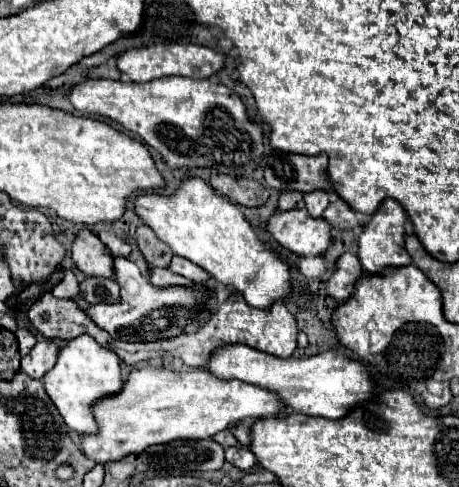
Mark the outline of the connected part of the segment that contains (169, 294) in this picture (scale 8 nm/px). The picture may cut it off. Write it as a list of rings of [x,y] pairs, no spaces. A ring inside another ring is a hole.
[[[114,258],[114,278],[120,284],[120,300],[114,304],[96,304],[86,308],[86,314],[102,326],[114,340],[124,342],[150,342],[150,340],[166,340],[180,336],[190,328],[190,314],[194,314],[194,306],[202,302],[202,294],[210,294],[210,286],[194,284],[194,286],[168,286],[166,290],[158,290],[158,286],[150,284],[144,278],[134,262],[128,258]]]

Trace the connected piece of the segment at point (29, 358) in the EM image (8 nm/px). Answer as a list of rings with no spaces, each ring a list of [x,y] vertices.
[[[40,340],[26,356],[22,356],[22,372],[30,378],[42,378],[56,362],[58,346],[52,340]]]

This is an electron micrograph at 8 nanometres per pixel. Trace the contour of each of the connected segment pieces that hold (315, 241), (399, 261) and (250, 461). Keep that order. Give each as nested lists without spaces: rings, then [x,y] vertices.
[[[286,210],[270,216],[266,224],[272,238],[298,256],[324,254],[330,246],[330,224],[322,218],[312,218],[306,210]]]
[[[386,200],[386,208],[380,208],[368,224],[364,224],[362,234],[358,238],[358,260],[368,274],[378,274],[386,266],[408,266],[412,260],[404,248],[404,224],[406,212],[396,200]]]
[[[232,446],[232,448],[226,448],[226,462],[230,462],[232,466],[236,466],[240,470],[248,470],[248,468],[254,466],[256,458],[250,452],[250,448],[246,448],[246,446]]]

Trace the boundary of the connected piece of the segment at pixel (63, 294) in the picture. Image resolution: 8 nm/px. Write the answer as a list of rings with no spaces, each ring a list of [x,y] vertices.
[[[60,268],[60,272],[64,276],[62,276],[62,280],[58,284],[52,286],[52,294],[56,298],[74,298],[78,294],[78,282],[74,278],[74,272],[66,268]]]

